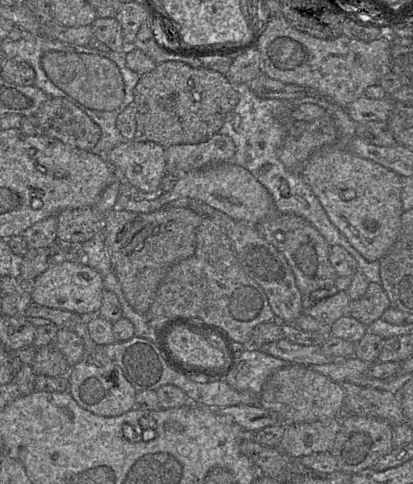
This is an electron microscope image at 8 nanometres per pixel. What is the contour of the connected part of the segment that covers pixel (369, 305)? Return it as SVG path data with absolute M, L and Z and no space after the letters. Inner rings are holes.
M370 282L361 298L351 300L347 308L347 315L368 326L381 318L384 311L390 306L388 296L381 284Z

